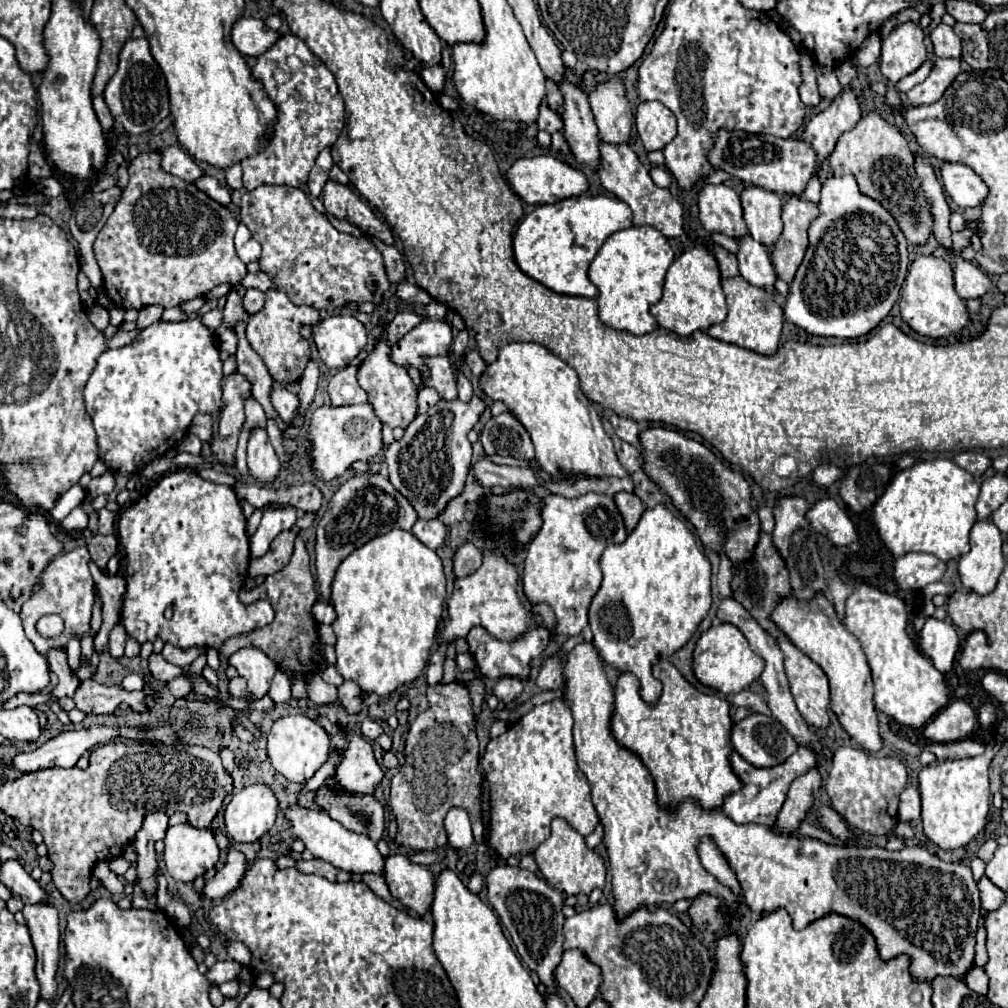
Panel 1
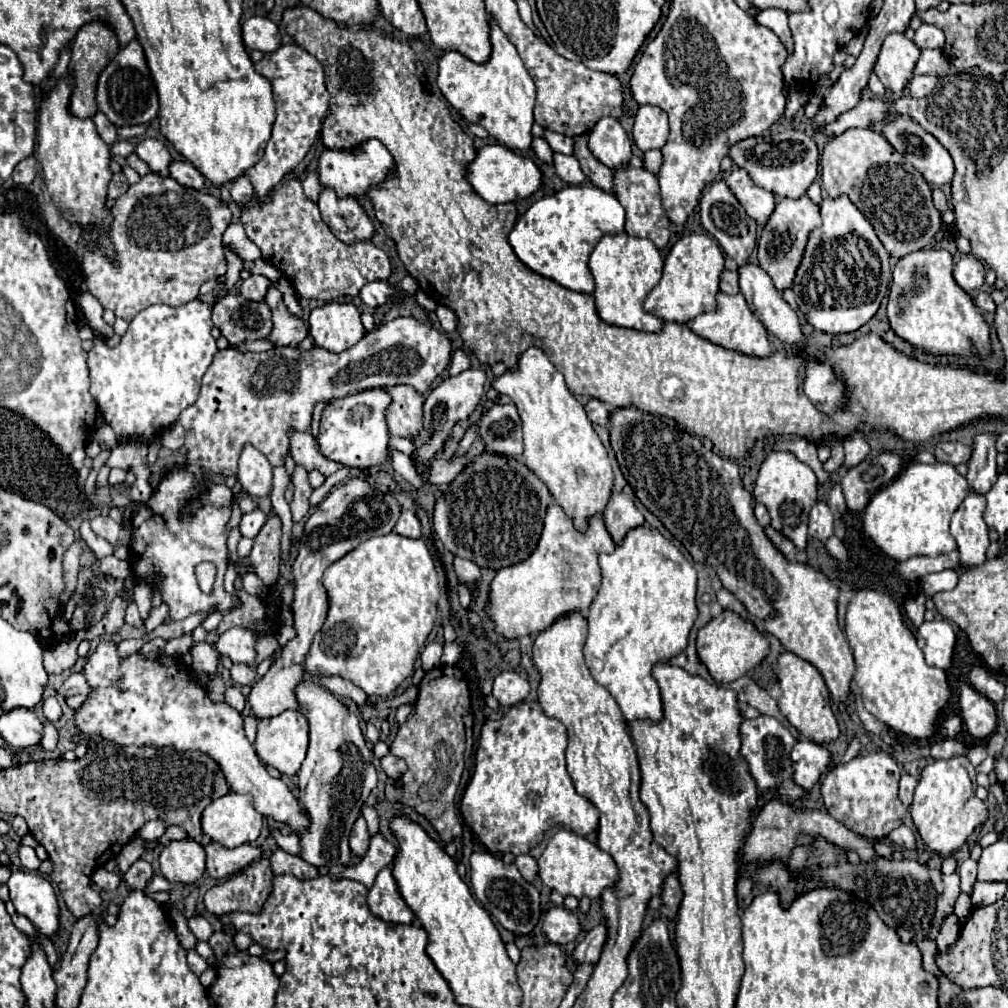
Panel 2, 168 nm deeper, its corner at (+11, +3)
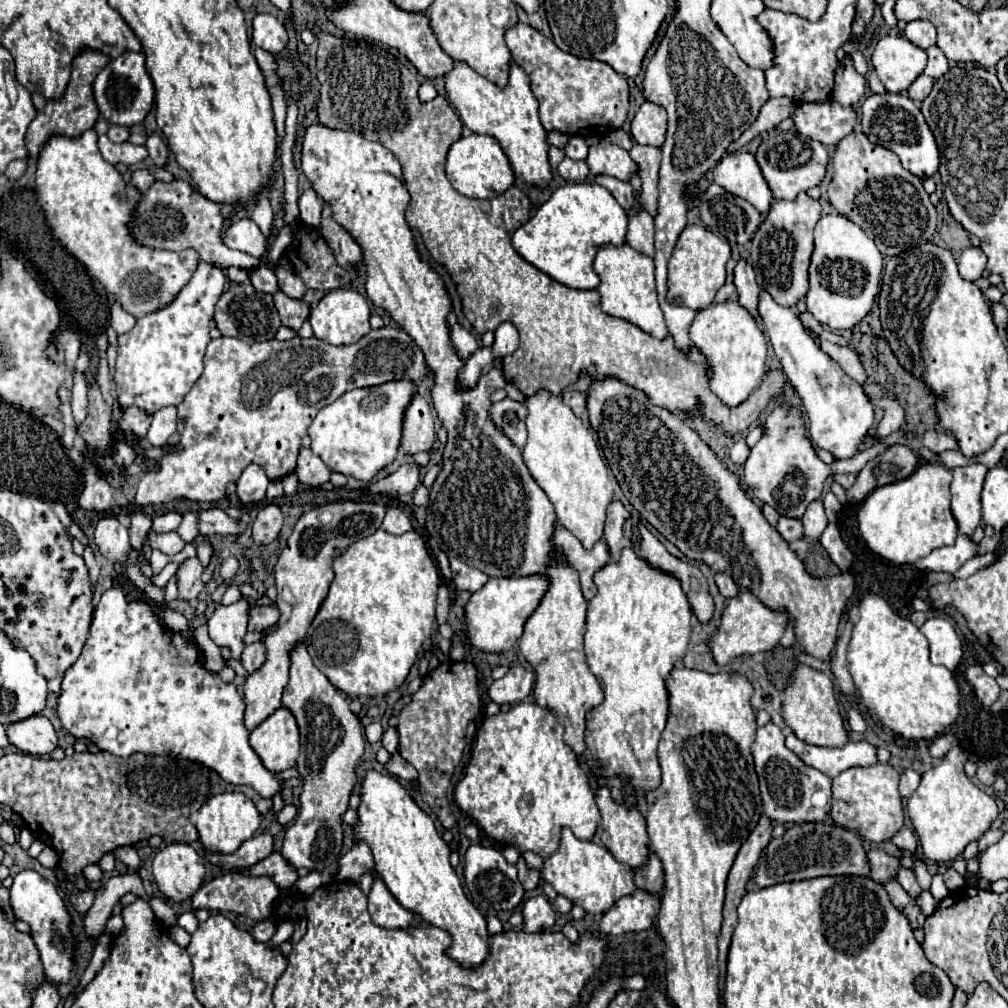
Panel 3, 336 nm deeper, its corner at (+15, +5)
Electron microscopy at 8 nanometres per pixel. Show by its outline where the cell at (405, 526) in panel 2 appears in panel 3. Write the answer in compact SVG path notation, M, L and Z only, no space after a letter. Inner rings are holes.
M389 507L381 527L383 527L383 531L387 531L391 535L401 535L401 533L411 529L411 521L399 507Z

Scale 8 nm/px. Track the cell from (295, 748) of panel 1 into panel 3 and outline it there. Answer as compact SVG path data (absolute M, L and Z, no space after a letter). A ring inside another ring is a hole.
M279 707L251 731L249 745L271 773L291 769L299 757L299 729L293 713Z

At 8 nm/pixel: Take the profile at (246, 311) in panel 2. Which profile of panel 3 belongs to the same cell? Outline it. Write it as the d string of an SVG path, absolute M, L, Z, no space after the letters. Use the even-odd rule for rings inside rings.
M249 281L247 283L241 283L241 285L233 285L233 287L229 287L229 291L225 291L221 295L213 319L217 323L217 329L223 335L237 337L237 339L241 339L245 343L271 341L275 337L277 329L281 327L281 319L279 319L279 313L275 309L273 295L255 291Z

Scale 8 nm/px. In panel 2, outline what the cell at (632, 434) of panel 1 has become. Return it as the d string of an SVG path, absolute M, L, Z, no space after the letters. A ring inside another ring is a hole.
M591 399L587 405L585 405L585 411L587 411L587 417L591 423L597 423L597 425L603 425L603 427L609 427L609 417L611 417L611 407L599 399Z

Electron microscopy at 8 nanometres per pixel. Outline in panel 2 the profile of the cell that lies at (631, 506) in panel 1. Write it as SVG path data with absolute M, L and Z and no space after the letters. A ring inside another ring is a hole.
M625 493L611 495L611 499L603 511L603 519L605 519L605 525L615 543L621 543L621 539L625 537L625 531L629 531L629 527L637 527L637 525L645 523L645 519L637 511L633 499Z

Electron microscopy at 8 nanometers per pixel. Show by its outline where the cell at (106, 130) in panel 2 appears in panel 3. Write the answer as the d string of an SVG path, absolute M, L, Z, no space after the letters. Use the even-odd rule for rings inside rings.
M111 125L109 127L109 133L107 137L113 141L113 143L125 143L129 139L129 127L123 127L123 125Z

